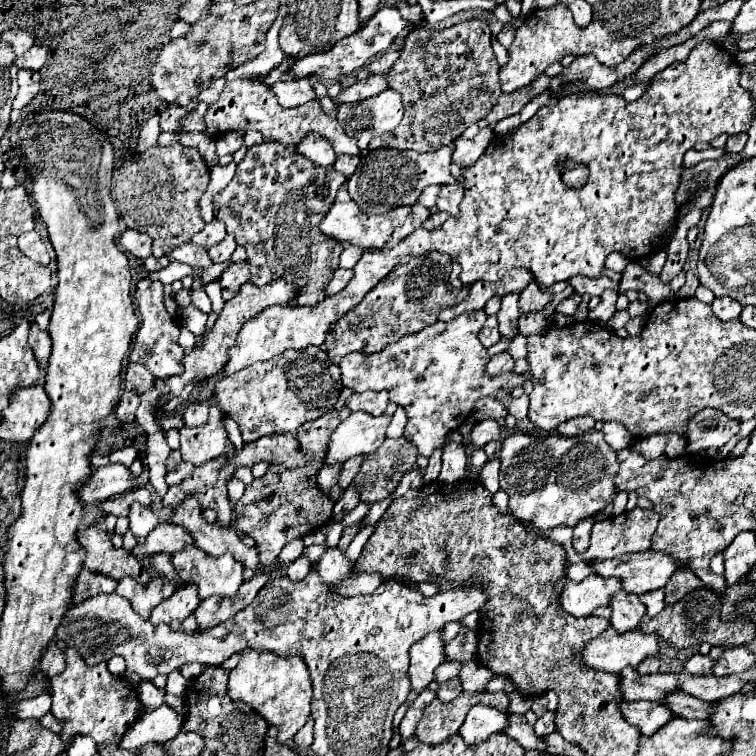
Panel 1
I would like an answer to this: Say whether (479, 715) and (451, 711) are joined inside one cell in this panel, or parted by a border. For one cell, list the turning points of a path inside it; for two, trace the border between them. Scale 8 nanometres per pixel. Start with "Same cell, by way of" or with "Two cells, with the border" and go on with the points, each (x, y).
Two cells, with the border (459, 733), (460, 726), (462, 726), (466, 719), (466, 714), (478, 704), (491, 706), (496, 710), (500, 710), (500, 712), (506, 713)

